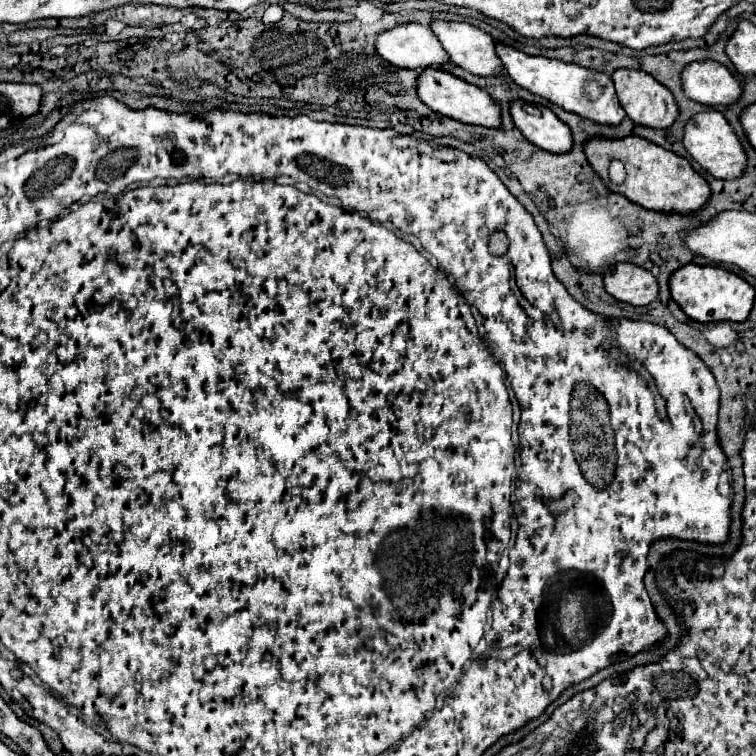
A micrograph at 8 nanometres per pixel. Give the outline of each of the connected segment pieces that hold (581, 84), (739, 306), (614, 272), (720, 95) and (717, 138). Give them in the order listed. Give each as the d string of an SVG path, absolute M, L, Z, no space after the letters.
M497 44L497 54L499 54L507 74L521 88L529 90L531 94L537 94L537 96L551 100L555 106L559 106L567 112L575 112L581 118L593 120L597 124L607 124L607 126L621 124L623 118L627 118L627 114L623 112L623 106L619 104L619 98L615 94L613 80L605 72L583 68L583 66L573 64L573 62L567 64L561 60L543 58L543 56L529 56L525 52L519 52L519 50L503 46L503 44Z
M687 264L679 268L671 280L671 296L681 306L681 310L697 322L743 322L747 320L753 300L755 300L755 288L751 288L743 278L737 274L719 268L719 266L699 266L699 264Z
M631 262L613 264L603 274L605 290L617 298L619 302L627 302L633 306L647 306L659 294L657 278L641 266Z
M713 60L689 64L683 70L681 82L691 100L707 106L727 106L737 102L743 94L743 82Z
M717 110L701 112L685 126L683 146L715 178L733 180L733 178L743 176L747 170L747 154L735 134L735 130L729 126L729 122L723 118L723 114Z

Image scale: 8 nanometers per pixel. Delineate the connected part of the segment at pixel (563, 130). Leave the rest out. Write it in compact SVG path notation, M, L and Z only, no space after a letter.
M515 100L511 104L511 116L523 136L535 146L553 154L563 154L573 148L571 128L547 106L533 106L523 100Z

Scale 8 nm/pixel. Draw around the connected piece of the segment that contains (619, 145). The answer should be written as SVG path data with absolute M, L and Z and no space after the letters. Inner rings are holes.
M627 136L623 140L605 140L593 138L585 144L585 154L593 166L593 170L603 178L609 190L627 196L631 202L657 212L677 212L677 214L695 214L701 210L709 198L711 188L707 180L693 170L687 158L671 154L669 150L637 136ZM621 160L627 170L627 178L623 184L613 184L609 180L609 162Z

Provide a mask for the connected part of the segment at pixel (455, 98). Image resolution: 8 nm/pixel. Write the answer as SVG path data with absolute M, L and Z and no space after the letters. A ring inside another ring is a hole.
M427 68L425 72L421 72L419 82L417 82L417 92L419 98L435 112L449 116L453 120L465 122L465 124L477 124L477 126L487 126L487 128L499 128L501 124L501 108L495 104L495 100L483 92L479 86L469 84L445 70L437 70L437 68Z

